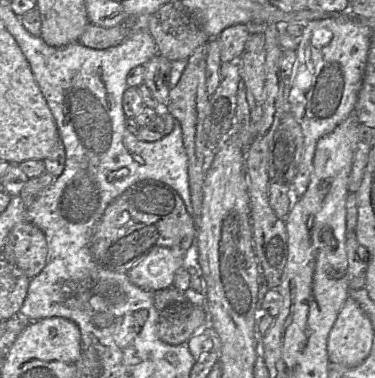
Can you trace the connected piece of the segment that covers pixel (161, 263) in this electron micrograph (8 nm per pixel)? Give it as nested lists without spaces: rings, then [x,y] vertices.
[[[157,247],[126,274],[132,284],[157,291],[173,286],[174,275],[182,267],[183,260],[181,253],[168,247]]]

